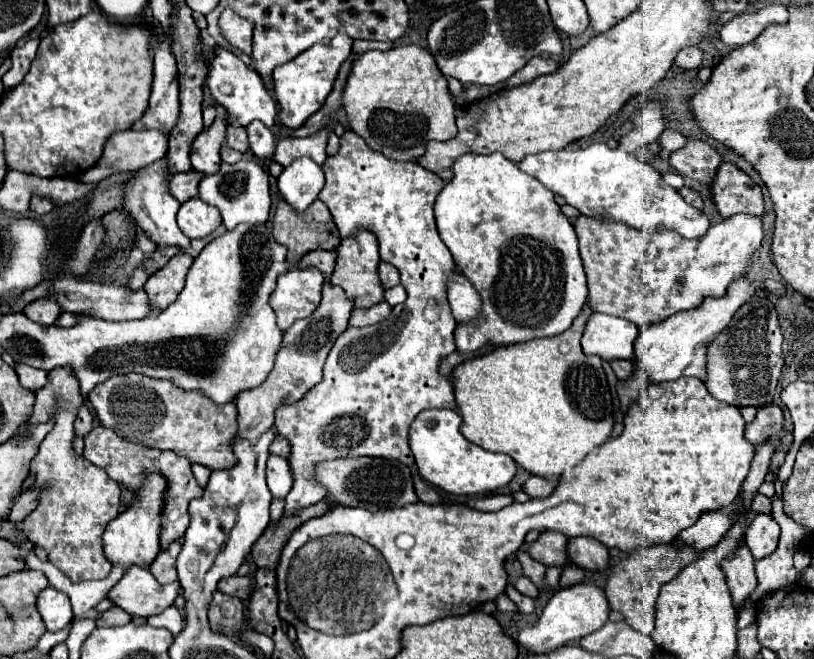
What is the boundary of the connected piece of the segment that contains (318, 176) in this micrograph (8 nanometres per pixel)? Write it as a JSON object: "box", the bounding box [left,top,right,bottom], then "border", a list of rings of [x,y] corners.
{"box":[278,158,324,212],"border":[[[298,158],[278,176],[278,190],[284,200],[296,210],[304,212],[324,188],[322,166],[308,158]]]}

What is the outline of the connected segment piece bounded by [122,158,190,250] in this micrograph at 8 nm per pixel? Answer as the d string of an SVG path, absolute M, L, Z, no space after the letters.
M166 158L146 166L144 170L138 170L134 178L126 184L126 198L124 198L124 208L132 214L132 218L138 222L138 226L152 238L156 246L178 246L180 250L190 248L190 238L184 236L176 224L176 212L180 208L178 200L168 194L168 174L166 170Z

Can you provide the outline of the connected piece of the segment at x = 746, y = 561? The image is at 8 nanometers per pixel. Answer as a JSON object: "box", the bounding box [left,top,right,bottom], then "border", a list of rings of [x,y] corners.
{"box":[722,546,758,612],"border":[[[742,546],[736,550],[734,558],[730,558],[722,564],[722,568],[726,572],[734,608],[736,608],[736,612],[740,612],[742,604],[750,598],[752,590],[756,590],[756,586],[758,586],[756,572],[754,572],[754,558],[752,558],[750,550],[746,546]]]}

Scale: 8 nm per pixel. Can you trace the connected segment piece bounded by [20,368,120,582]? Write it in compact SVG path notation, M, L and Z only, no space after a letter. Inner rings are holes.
M68 368L48 372L48 384L36 392L34 412L20 426L20 436L28 436L30 426L54 420L52 432L42 440L38 454L30 462L34 476L32 490L40 490L38 508L24 520L22 532L34 546L48 552L48 560L56 564L72 582L100 580L108 576L112 564L104 558L102 534L110 520L120 514L120 486L110 480L104 468L96 468L74 452L74 420L82 406L80 388Z

